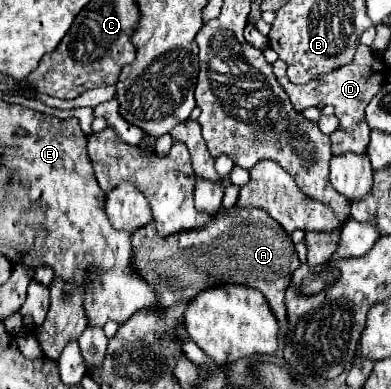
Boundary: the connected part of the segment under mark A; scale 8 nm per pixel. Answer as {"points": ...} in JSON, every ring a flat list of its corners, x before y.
{"points":[[256,208,218,210,212,222,200,230,184,230,184,234,172,234,172,238,160,238,154,224,146,224,132,234,132,268,144,278,152,288,156,288,156,298,160,306,174,306,182,300,196,298,202,290,242,284,260,290,272,312,280,322,280,334,288,332,288,318,284,306,284,292,290,284,294,268,300,266,294,242,290,234]]}

